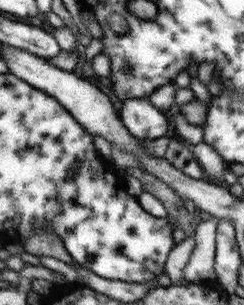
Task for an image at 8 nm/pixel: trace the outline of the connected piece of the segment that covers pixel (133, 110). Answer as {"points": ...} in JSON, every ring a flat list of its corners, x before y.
{"points":[[146,98,126,99,121,105,123,125,139,140,154,140,165,136,169,116,154,107]]}

